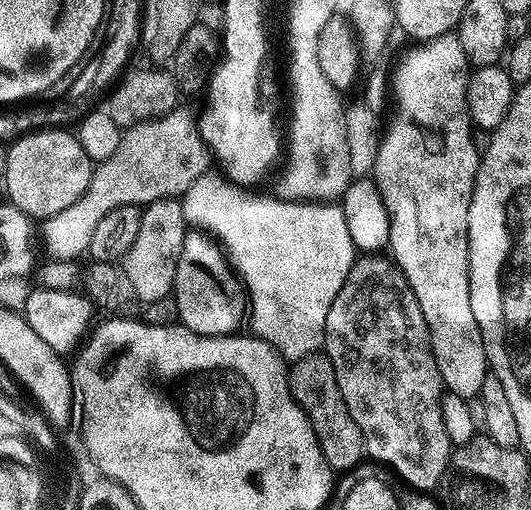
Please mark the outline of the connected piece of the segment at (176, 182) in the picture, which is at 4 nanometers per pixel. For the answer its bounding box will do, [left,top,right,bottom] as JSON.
[44,107,209,260]

